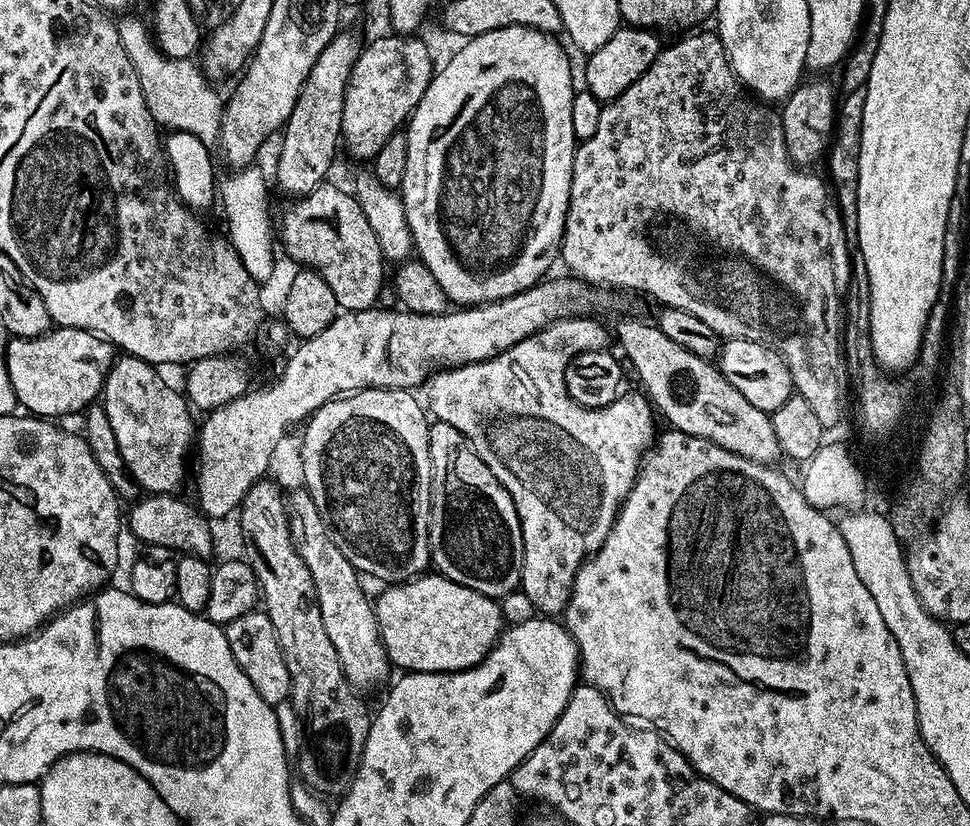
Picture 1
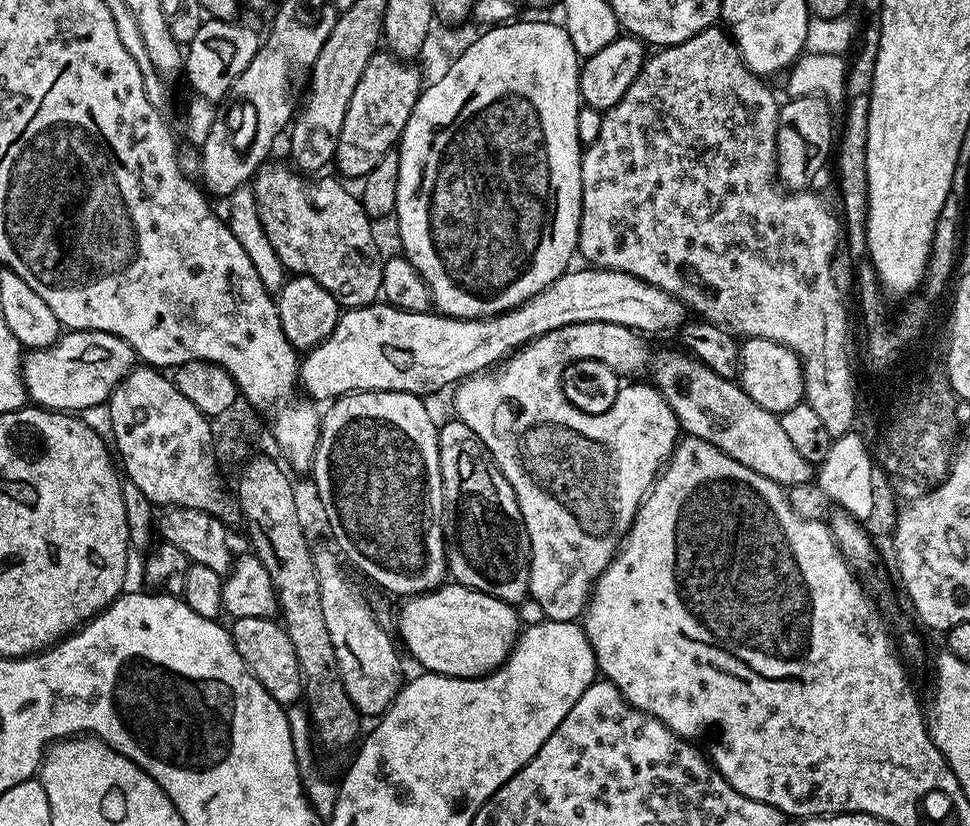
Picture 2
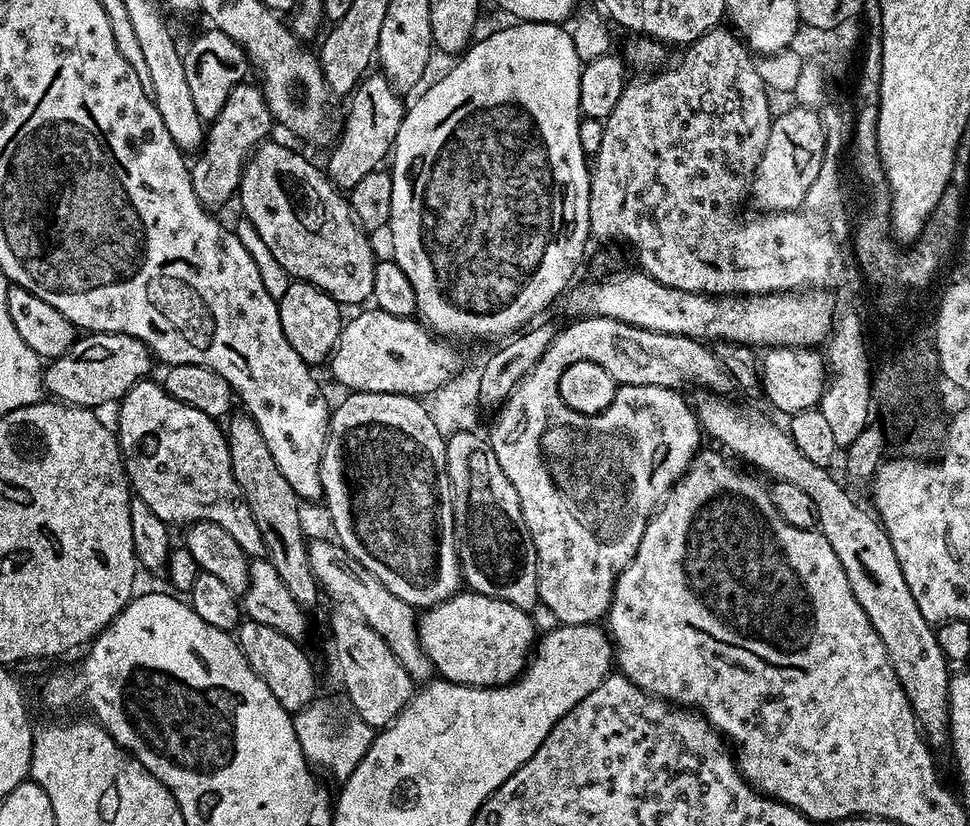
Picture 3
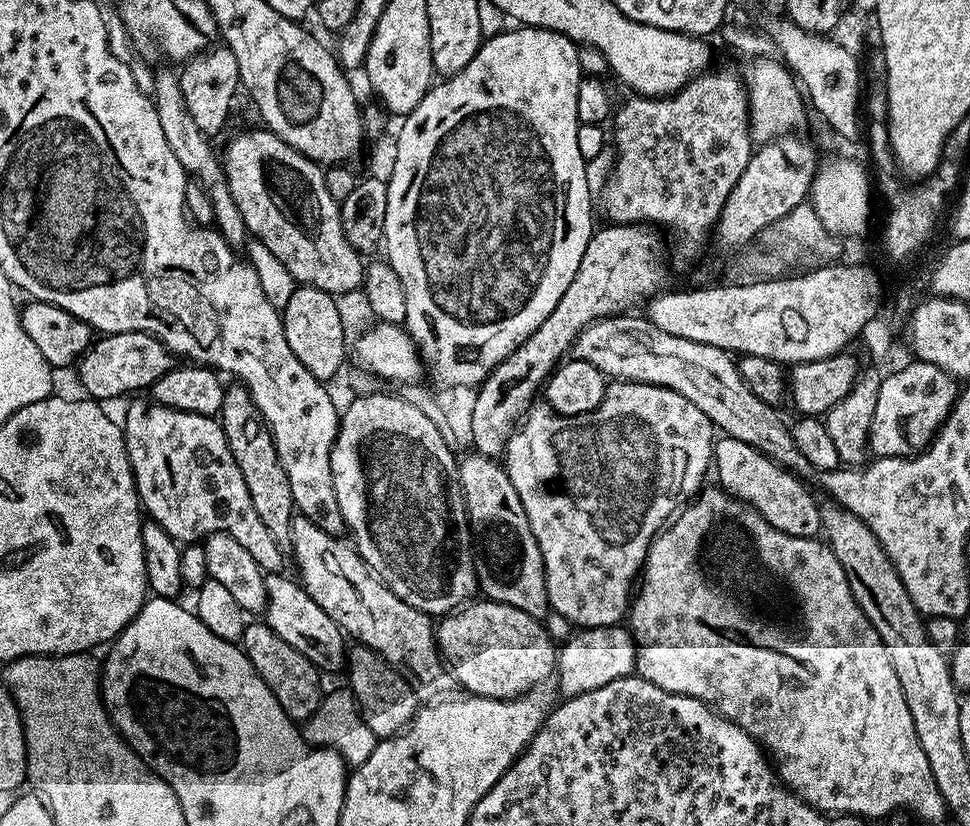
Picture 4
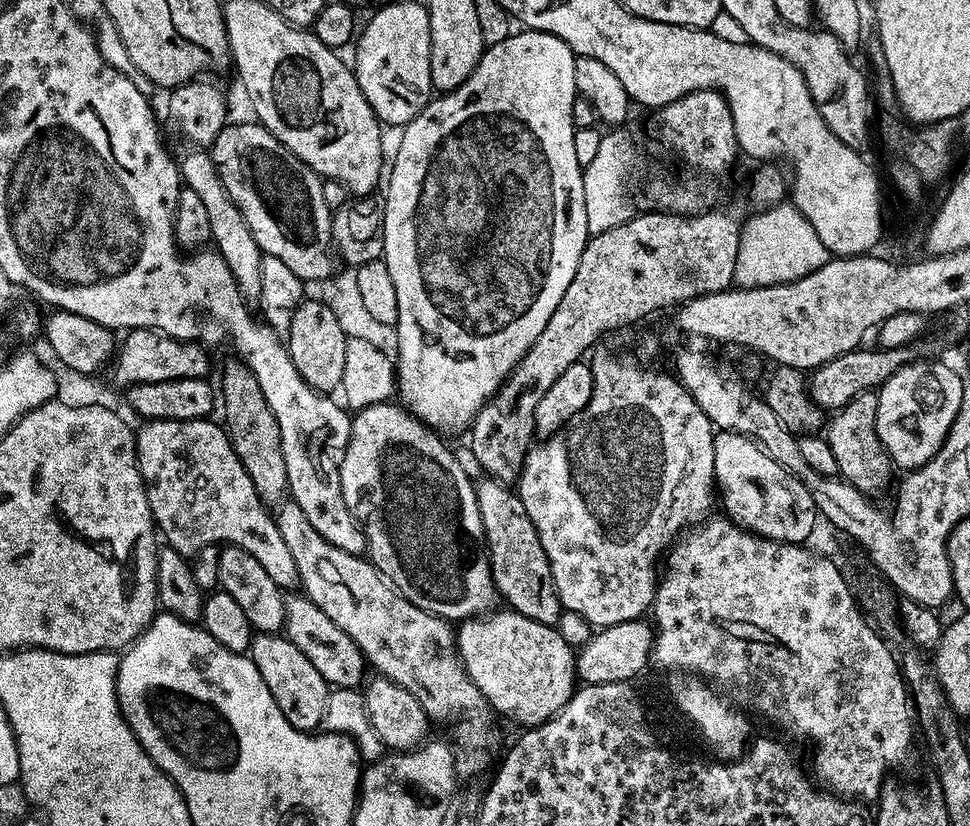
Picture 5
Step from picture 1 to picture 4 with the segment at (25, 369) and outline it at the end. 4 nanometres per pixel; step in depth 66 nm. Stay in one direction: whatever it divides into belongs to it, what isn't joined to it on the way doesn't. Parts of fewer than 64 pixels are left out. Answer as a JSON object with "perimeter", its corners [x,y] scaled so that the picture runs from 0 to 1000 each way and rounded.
{"perimeter":[[[118,402],[102,408],[82,432],[82,465],[90,478],[100,487],[112,487],[119,479],[128,479],[131,475],[144,477],[156,471],[167,453],[179,444],[179,429],[163,408],[149,402]]]}

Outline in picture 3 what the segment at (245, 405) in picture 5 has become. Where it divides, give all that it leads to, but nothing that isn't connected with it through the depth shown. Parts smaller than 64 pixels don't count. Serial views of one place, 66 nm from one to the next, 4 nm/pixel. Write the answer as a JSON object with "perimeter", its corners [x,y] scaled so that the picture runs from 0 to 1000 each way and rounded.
{"perimeter":[[[240,502],[234,510],[236,513],[233,513],[241,579],[245,579],[245,588],[249,588],[249,598],[258,613],[258,622],[262,622],[262,632],[266,632],[275,678],[282,685],[282,690],[287,690],[287,700],[295,705],[299,724],[303,724],[303,729],[307,729],[310,736],[322,738],[326,725],[332,722],[332,713],[320,685],[319,655],[313,654],[313,634],[309,631],[311,607],[299,588],[299,584],[295,584],[291,569],[287,569],[287,559],[282,559],[281,552],[278,551],[274,530],[270,530],[270,521],[266,521],[259,504],[246,502]]]}

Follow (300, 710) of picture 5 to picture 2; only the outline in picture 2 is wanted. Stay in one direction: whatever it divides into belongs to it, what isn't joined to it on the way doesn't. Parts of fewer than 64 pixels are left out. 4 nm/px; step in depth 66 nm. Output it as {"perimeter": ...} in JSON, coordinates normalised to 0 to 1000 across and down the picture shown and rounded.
{"perimeter":[[[245,748],[238,752],[237,764],[245,792],[249,792],[249,801],[254,801],[262,821],[274,831],[274,840],[294,855],[304,854],[312,844],[313,822],[309,820],[307,792],[303,792],[292,754],[280,748]]]}

